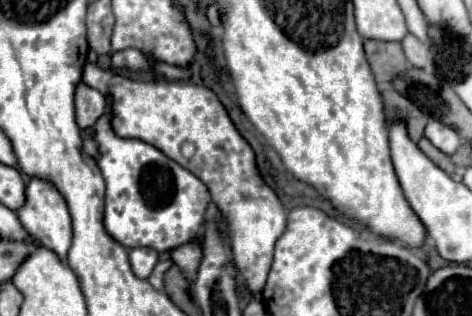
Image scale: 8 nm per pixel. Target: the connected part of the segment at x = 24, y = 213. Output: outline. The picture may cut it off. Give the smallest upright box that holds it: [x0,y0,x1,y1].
[17,177,71,261]

